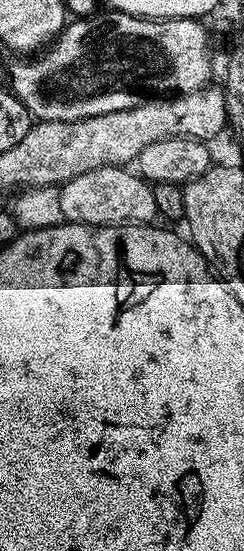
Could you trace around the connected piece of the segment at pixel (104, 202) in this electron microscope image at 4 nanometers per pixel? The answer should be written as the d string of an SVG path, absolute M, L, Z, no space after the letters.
M105 166L78 174L78 178L70 178L65 184L59 185L59 190L62 214L70 224L89 224L95 228L119 224L152 224L158 216L152 184L124 166Z

